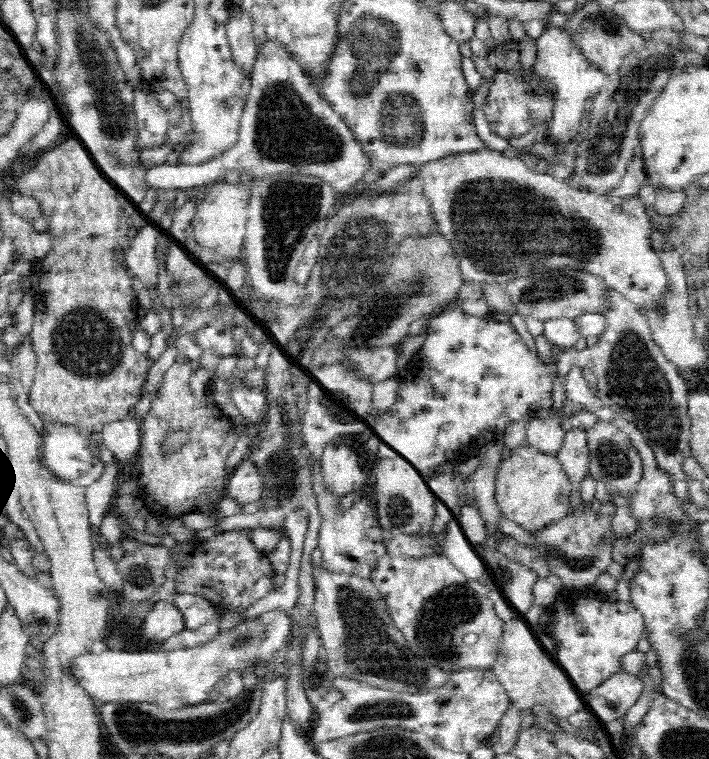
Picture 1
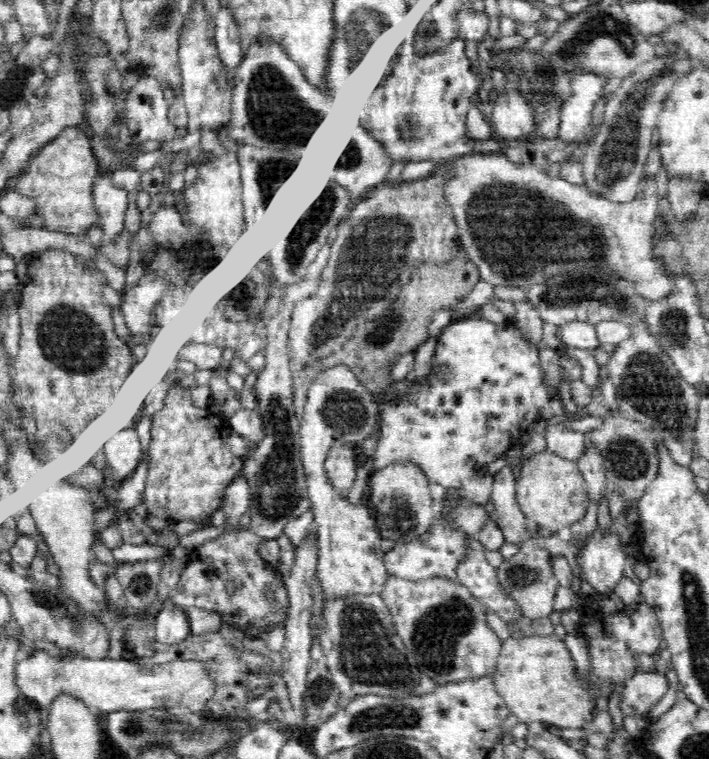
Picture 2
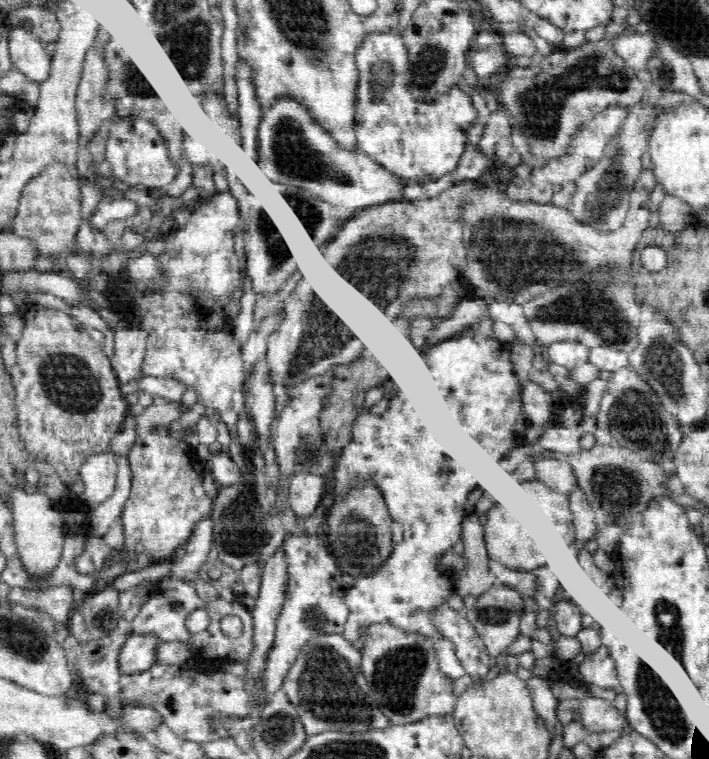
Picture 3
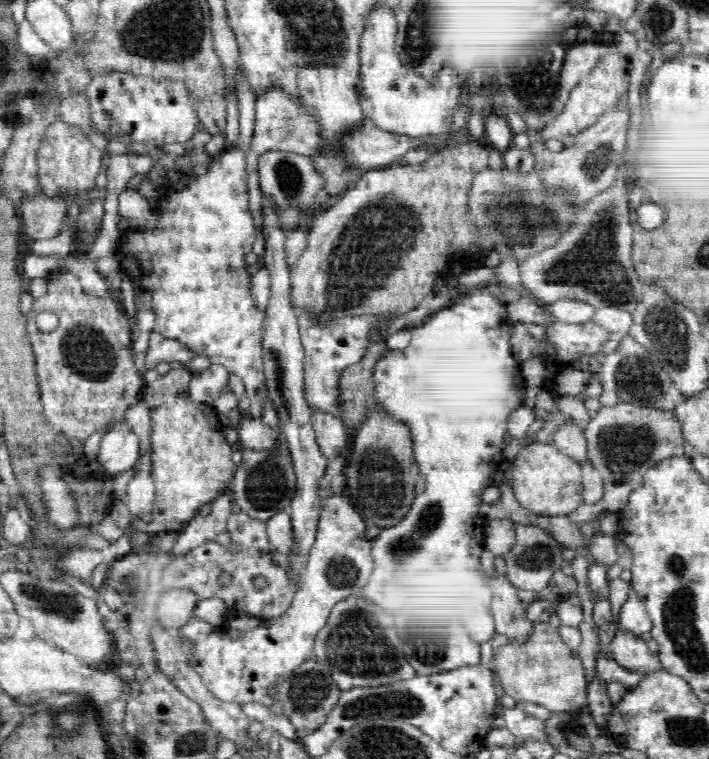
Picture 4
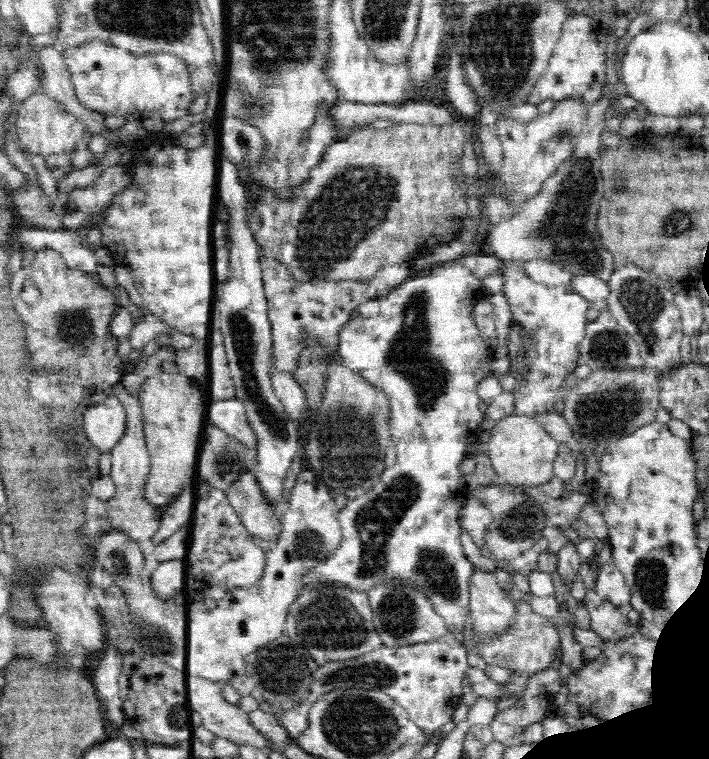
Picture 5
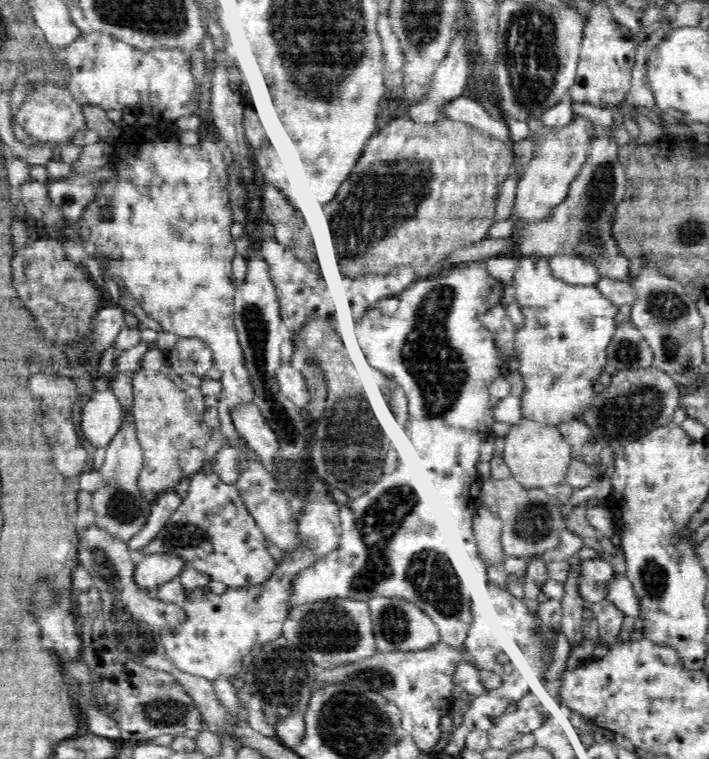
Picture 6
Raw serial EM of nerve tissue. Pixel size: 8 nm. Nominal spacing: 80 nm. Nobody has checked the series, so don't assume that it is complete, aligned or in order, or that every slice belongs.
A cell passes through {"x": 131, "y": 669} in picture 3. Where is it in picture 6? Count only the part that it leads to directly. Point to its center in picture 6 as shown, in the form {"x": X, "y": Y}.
{"x": 156, "y": 569}

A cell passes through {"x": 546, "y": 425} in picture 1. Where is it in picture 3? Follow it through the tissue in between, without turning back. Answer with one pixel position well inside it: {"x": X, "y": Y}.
{"x": 558, "y": 475}

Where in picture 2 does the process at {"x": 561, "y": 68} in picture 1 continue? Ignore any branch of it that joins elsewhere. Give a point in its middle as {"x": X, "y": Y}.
{"x": 587, "y": 88}

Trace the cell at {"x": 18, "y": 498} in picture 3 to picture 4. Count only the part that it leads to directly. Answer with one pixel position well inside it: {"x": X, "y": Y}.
{"x": 63, "y": 512}

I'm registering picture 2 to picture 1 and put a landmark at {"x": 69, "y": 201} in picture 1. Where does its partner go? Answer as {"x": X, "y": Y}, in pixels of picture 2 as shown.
{"x": 52, "y": 202}

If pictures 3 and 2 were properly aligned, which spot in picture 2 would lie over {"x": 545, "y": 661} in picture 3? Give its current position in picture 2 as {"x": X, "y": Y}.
{"x": 587, "y": 618}

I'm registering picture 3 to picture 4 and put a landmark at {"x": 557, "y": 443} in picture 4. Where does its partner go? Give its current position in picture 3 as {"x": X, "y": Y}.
{"x": 551, "y": 480}

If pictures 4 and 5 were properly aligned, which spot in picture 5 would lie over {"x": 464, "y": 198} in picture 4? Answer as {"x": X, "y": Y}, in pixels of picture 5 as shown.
{"x": 432, "y": 171}

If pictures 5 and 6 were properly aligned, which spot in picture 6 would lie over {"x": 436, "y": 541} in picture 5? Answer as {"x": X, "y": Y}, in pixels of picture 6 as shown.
{"x": 434, "y": 548}

